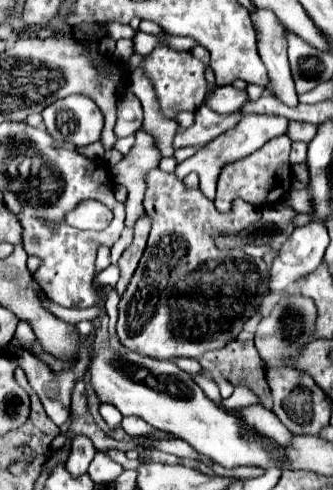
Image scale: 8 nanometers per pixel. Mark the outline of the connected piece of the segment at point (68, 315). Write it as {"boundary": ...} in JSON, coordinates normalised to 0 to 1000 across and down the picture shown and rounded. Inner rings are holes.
{"boundary":[[[129,614],[129,622],[165,639],[177,651],[201,655],[201,659],[237,659],[237,655],[255,655],[255,651],[291,651],[297,647],[297,635],[279,627],[279,631],[195,631],[195,627],[177,627],[165,622],[159,614]]]}

